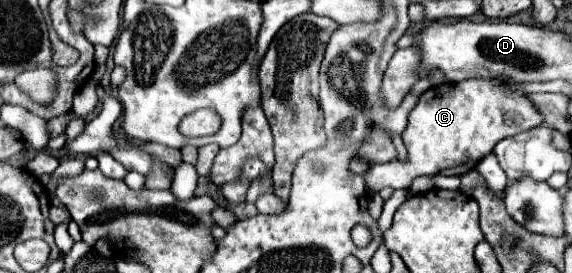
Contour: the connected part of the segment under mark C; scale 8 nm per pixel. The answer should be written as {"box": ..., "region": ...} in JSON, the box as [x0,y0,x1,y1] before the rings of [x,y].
{"box":[364,80,540,192],"region":[[[464,80],[458,84],[442,84],[440,88],[430,88],[412,108],[408,116],[408,128],[402,134],[408,150],[408,162],[376,164],[368,174],[364,174],[366,186],[368,190],[378,192],[384,186],[408,188],[418,176],[460,176],[462,172],[442,170],[464,166],[468,172],[488,152],[492,152],[500,140],[536,128],[540,124],[540,114],[536,108],[532,108],[532,104],[528,104],[528,98],[518,90],[510,90],[500,80]]]}

